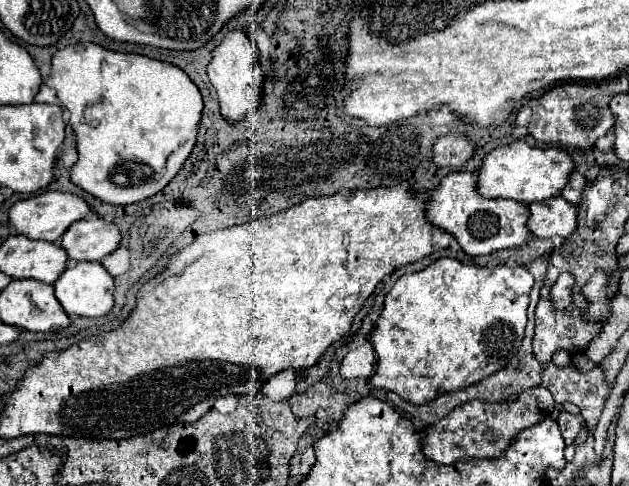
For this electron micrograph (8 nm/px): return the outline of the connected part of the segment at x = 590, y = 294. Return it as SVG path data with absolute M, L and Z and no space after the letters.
M596 271L592 279L582 287L582 295L588 301L588 307L584 311L584 319L592 323L604 323L610 317L612 311L612 297L606 293L610 281L608 271Z

